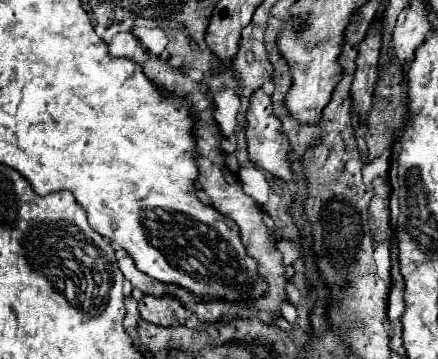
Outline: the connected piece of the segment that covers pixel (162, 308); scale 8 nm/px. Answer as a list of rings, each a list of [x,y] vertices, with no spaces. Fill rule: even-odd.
[[[144,295],[140,299],[140,315],[142,319],[160,327],[180,327],[186,325],[190,311],[184,309],[176,299]]]

